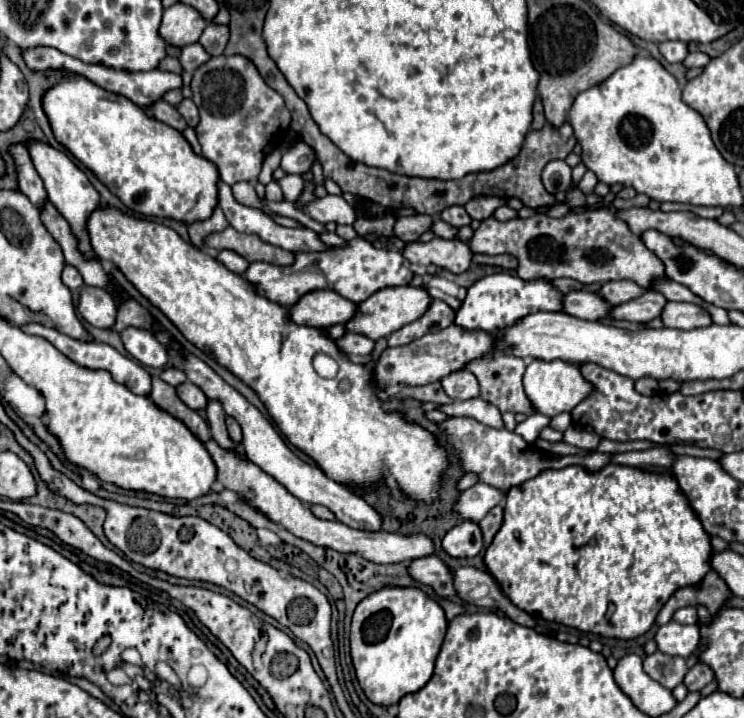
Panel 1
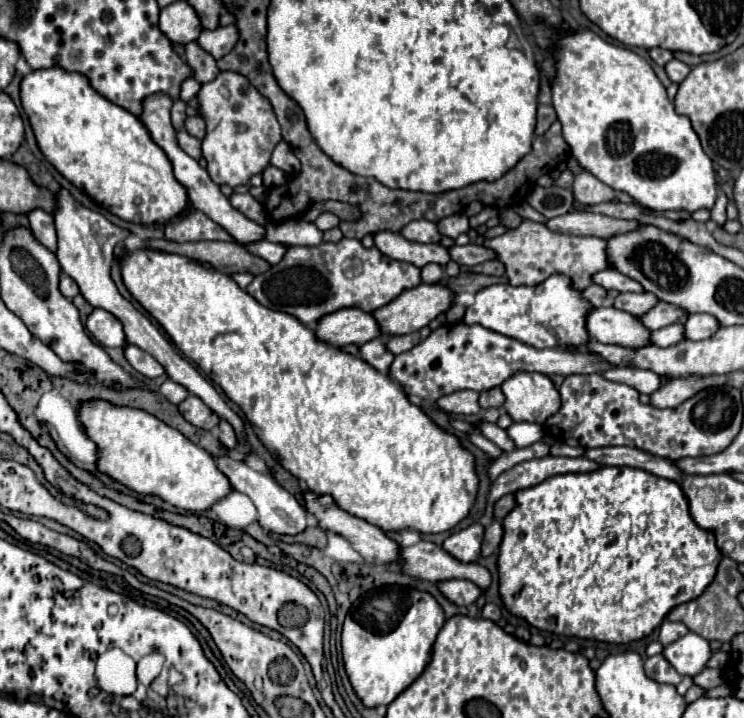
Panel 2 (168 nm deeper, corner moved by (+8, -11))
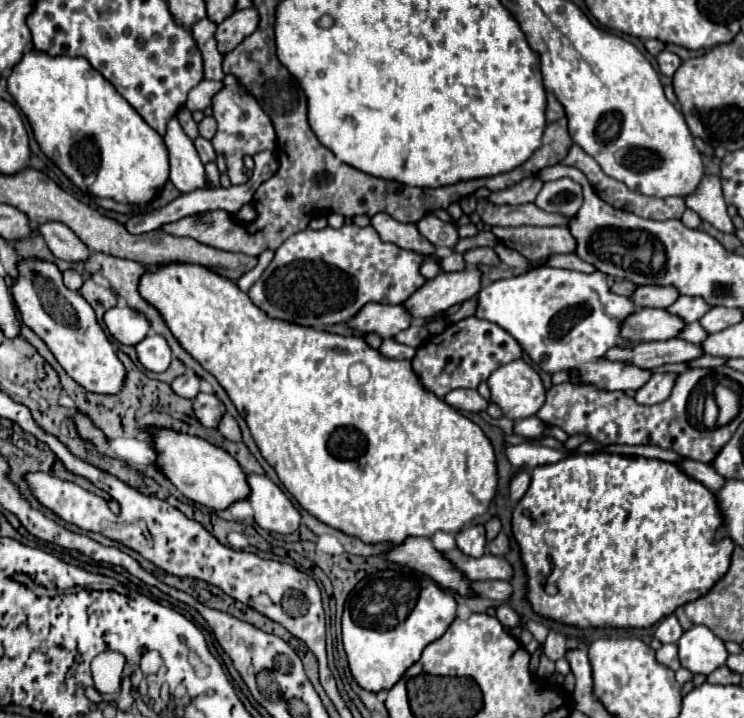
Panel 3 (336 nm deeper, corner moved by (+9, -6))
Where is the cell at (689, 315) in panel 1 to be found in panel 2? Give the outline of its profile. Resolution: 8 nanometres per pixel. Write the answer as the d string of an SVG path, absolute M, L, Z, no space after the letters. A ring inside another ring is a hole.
M691 314L685 322L685 334L689 340L705 340L719 328L721 324L717 324L717 318L709 314Z

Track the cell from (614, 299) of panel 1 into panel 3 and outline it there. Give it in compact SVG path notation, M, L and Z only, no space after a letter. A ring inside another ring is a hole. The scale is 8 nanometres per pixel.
M648 285L648 287L638 287L632 295L630 301L636 307L658 307L658 309L666 309L668 305L672 305L678 297L678 291L674 287L656 287L656 285Z

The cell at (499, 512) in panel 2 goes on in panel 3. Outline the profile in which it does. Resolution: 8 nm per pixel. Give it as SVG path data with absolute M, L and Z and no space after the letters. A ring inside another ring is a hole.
M524 471L524 473L516 475L512 479L512 483L510 483L510 499L512 501L518 501L526 493L528 485L530 485L530 471Z

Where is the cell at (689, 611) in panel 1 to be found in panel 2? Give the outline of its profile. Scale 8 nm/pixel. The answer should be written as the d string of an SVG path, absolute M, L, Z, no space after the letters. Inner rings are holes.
M665 620L665 622L663 622L663 626L661 626L661 632L659 632L659 642L661 642L663 646L669 646L673 640L677 640L677 638L685 636L687 632L689 632L689 630L687 630L687 626L685 626L685 624Z

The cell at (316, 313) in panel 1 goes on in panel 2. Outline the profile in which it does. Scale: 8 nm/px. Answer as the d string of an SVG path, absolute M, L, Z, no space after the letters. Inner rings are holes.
M343 308L321 318L315 334L319 340L331 342L333 346L365 344L383 336L373 314L361 312L359 308Z

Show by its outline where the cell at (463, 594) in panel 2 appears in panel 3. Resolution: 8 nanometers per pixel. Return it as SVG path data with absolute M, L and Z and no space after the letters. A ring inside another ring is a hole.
M472 581L470 587L474 593L496 601L504 601L512 595L512 587L508 581Z

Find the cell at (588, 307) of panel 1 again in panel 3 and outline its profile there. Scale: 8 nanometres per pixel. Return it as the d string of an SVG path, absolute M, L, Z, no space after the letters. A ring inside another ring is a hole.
M638 309L622 321L620 337L624 341L666 341L676 337L682 327L684 321L664 309Z

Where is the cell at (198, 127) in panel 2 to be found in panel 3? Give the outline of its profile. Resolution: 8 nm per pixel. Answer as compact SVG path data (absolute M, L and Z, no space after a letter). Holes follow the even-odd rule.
M204 117L200 123L198 123L198 131L204 139L212 139L214 133L216 133L216 121L214 117Z

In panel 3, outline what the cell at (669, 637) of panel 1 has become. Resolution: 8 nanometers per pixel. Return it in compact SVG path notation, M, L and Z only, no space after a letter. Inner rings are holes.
M702 625L684 631L684 635L678 639L676 645L682 667L692 673L710 675L716 667L724 665L728 657L724 641Z

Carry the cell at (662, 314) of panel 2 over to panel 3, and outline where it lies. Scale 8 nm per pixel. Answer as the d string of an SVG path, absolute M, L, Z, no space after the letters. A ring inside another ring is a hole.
M680 295L666 311L668 311L670 315L680 317L684 323L690 323L690 321L698 321L700 315L704 315L704 311L708 311L708 309L710 309L710 307L704 303L704 299Z

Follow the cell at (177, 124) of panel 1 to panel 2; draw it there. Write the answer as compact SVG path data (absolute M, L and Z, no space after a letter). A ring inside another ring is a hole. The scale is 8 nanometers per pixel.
M179 130L177 132L177 140L179 140L179 146L195 160L201 160L201 140L197 140L195 136L189 136L189 132L185 130Z

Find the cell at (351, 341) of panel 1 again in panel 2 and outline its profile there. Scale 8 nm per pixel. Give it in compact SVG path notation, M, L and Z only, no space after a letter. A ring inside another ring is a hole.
M375 338L375 340L371 340L371 342L361 346L361 358L367 360L373 368L385 372L385 370L389 370L395 354L385 348L385 340Z

